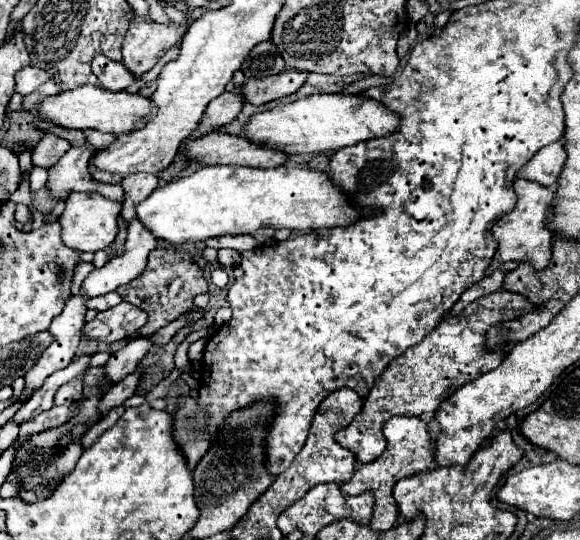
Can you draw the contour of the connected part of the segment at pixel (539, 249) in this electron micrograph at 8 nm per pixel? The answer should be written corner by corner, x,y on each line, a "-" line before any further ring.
516,178
514,180
514,192
518,196
516,208
510,214
502,216
502,220
498,220
494,224
494,228
492,228
492,236
498,242
498,248
496,248
496,254
494,254
496,262
492,262
490,268
488,268
490,272
496,270
496,264
500,266
500,264
510,262
510,260
528,262
536,272
536,270
546,268
546,264
550,262
550,256
552,256
552,238
554,236
552,236
550,230
546,230
546,218
548,218
548,212
552,210
550,202
554,198
554,190
544,188
544,186
536,184
536,182

